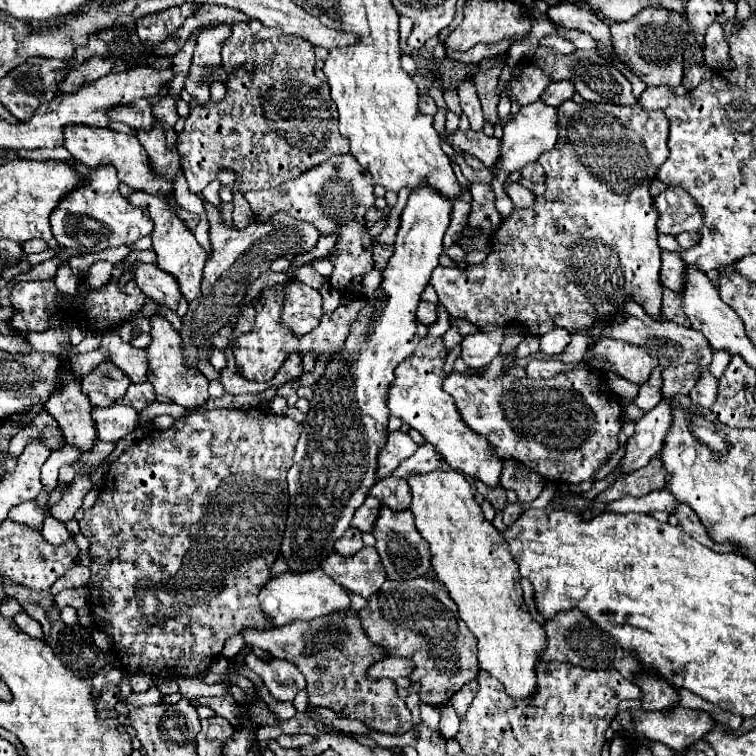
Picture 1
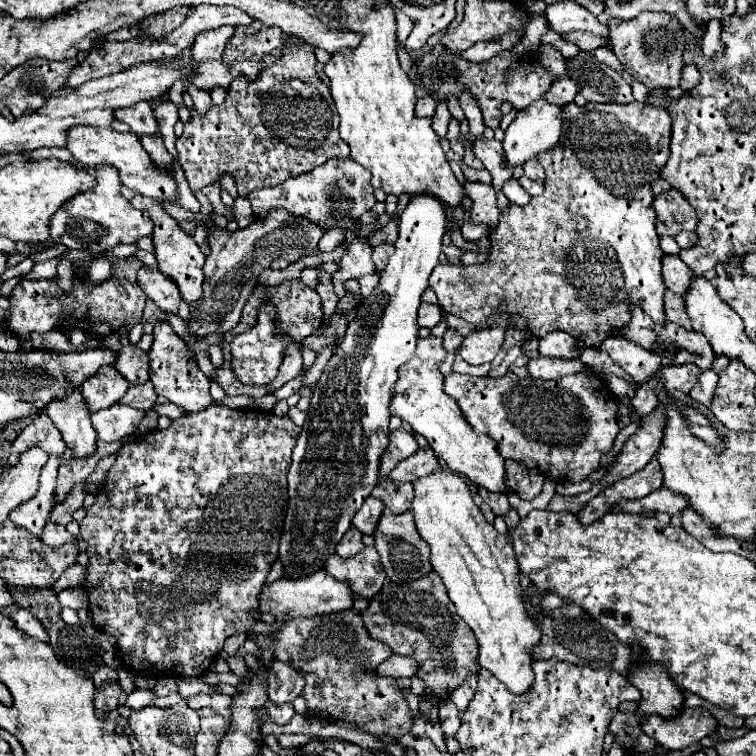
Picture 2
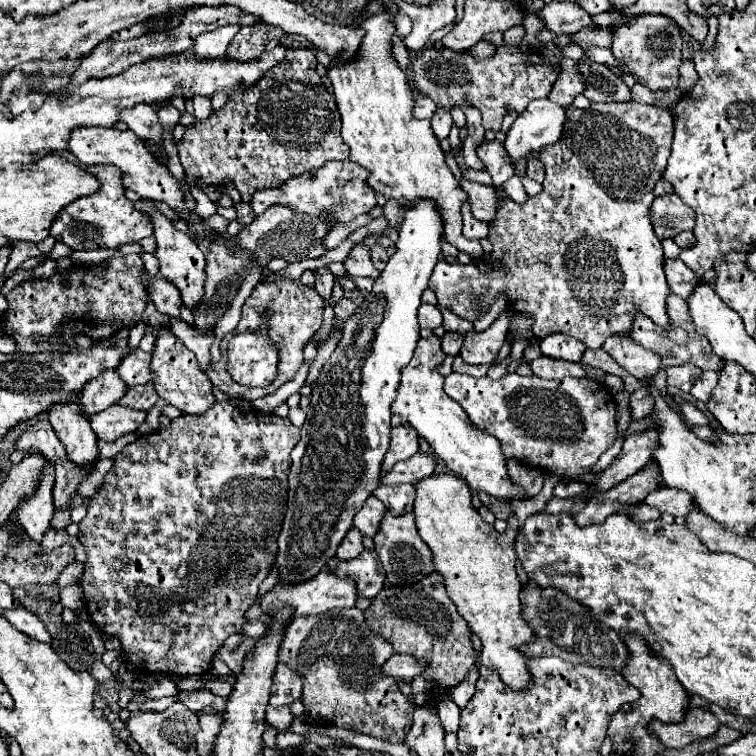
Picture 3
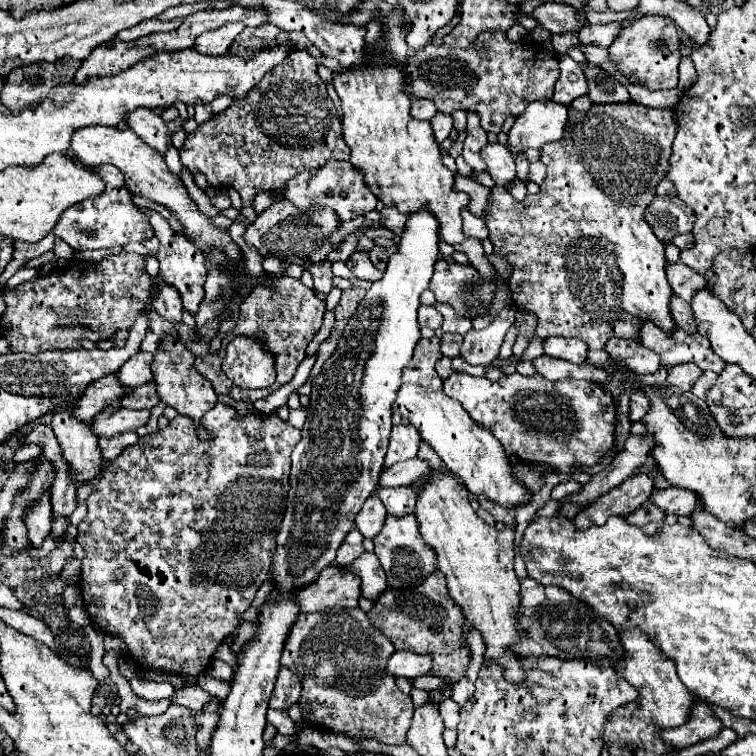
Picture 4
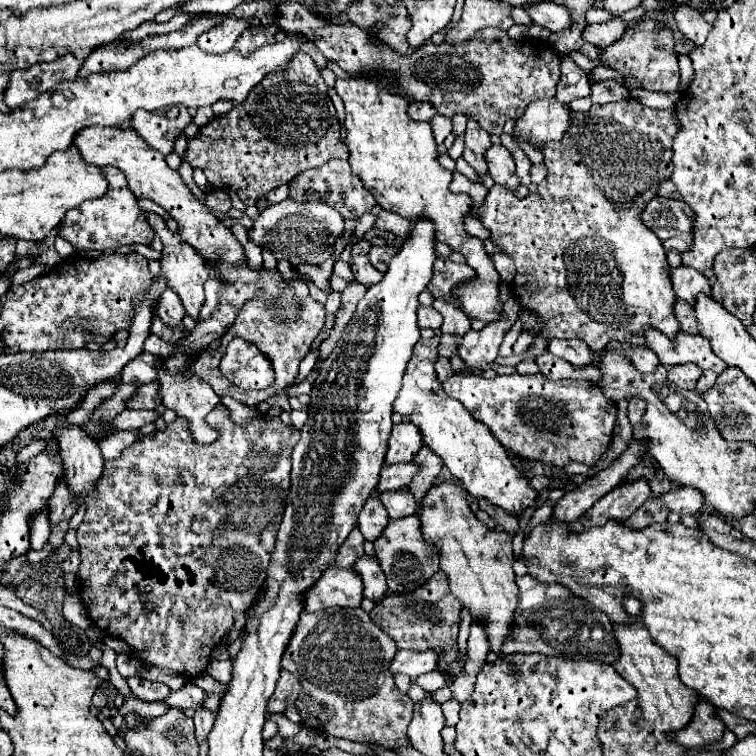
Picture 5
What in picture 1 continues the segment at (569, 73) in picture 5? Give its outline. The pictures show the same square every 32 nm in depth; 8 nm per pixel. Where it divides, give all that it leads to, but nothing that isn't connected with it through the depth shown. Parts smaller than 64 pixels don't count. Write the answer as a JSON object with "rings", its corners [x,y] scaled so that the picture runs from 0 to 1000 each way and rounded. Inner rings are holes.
{"rings":[[[741,106],[741,108],[728,108],[728,114],[720,119],[720,124],[714,127],[714,132],[722,140],[741,140],[746,132],[757,130],[759,124],[759,114],[751,106]]]}

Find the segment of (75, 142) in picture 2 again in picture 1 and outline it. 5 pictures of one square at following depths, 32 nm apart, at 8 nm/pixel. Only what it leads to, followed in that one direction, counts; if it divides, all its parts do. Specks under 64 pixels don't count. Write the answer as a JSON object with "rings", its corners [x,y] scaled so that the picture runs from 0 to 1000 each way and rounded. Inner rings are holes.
{"rings":[[[95,164],[85,169],[85,196],[95,204],[95,209],[111,220],[119,222],[132,222],[140,217],[153,220],[159,241],[169,243],[177,251],[190,251],[190,254],[228,254],[228,243],[222,243],[217,235],[206,235],[201,230],[201,222],[196,217],[193,198],[183,188],[180,177],[161,177],[146,169],[122,169],[122,167],[108,167],[108,164]]]}

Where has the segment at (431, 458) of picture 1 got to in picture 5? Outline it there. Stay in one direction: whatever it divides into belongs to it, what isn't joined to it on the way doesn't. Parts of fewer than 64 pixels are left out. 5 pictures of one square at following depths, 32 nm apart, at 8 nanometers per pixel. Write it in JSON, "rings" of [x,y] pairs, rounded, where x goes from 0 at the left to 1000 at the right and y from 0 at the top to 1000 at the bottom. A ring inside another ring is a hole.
{"rings":[[[526,611],[519,616],[508,616],[508,624],[503,624],[503,638],[500,638],[500,651],[503,648],[524,648],[534,646],[545,638],[545,632],[558,622],[556,614],[550,611]]]}

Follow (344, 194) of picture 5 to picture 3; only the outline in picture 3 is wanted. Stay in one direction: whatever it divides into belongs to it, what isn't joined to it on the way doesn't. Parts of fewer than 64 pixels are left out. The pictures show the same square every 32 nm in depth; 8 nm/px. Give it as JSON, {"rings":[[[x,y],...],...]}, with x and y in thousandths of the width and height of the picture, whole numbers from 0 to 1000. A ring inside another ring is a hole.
{"rings":[[[437,212],[426,222],[405,228],[399,233],[378,238],[378,243],[368,249],[352,249],[333,257],[333,278],[339,286],[349,283],[357,272],[381,272],[394,283],[405,283],[410,288],[437,286],[444,296],[466,294],[471,286],[489,280],[497,272],[497,257],[487,246],[487,225],[466,212]]]}

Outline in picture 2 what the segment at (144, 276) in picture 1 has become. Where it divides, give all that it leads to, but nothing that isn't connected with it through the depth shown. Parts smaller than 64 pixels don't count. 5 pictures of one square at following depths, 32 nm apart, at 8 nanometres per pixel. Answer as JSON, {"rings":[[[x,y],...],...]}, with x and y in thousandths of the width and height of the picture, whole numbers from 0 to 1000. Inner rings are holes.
{"rings":[[[188,352],[183,360],[183,376],[193,386],[193,392],[206,399],[206,405],[212,405],[220,413],[230,413],[230,415],[235,413],[235,402],[241,392],[233,373],[228,373],[225,365],[212,362],[212,357],[206,354]]]}

